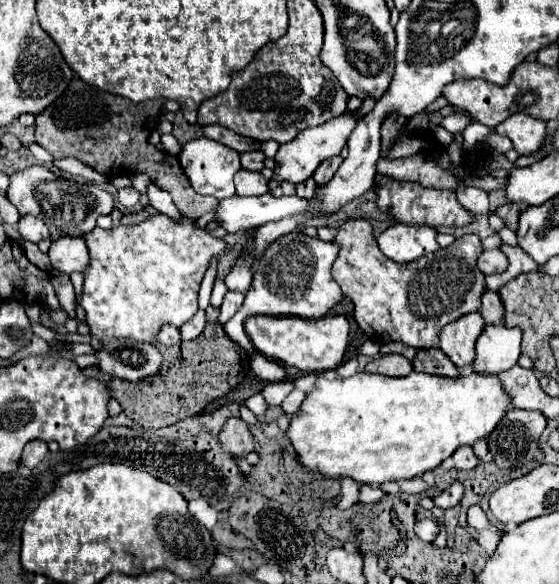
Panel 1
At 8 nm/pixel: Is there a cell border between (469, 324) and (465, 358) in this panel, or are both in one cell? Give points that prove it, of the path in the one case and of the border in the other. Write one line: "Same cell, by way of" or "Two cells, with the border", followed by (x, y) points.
Same cell, by way of (469, 336)

